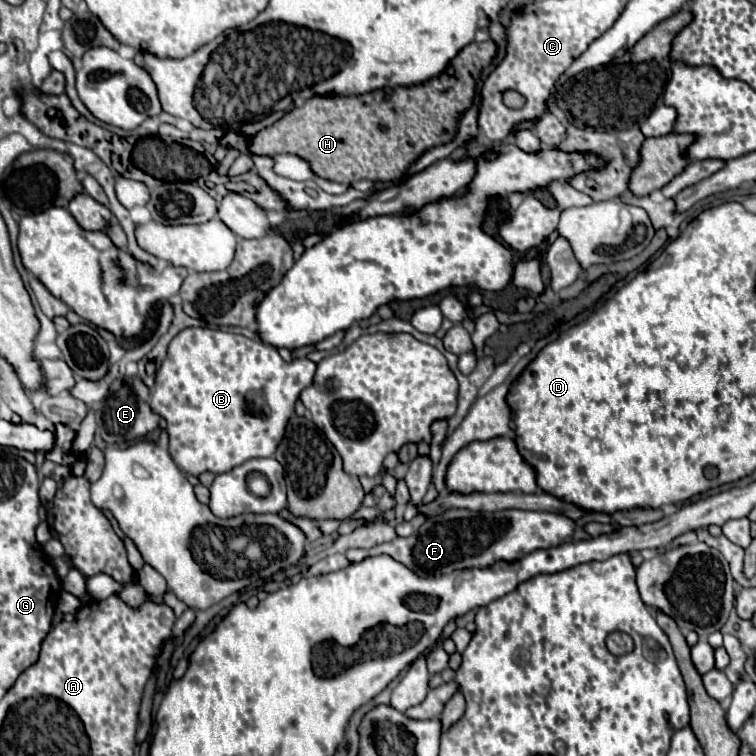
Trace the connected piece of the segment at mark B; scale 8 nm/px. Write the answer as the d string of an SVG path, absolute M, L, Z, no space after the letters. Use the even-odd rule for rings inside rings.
M187 327L183 329L181 333L177 333L173 337L173 341L169 343L169 349L167 349L167 357L163 359L161 367L157 369L157 375L155 375L155 387L151 391L151 411L157 413L161 419L167 421L167 433L169 433L169 455L173 459L173 463L179 467L181 473L185 475L193 475L193 477L199 477L201 473L209 471L209 473L227 473L235 467L239 467L241 463L249 461L249 459L255 459L255 457L271 457L279 445L279 441L283 439L283 433L285 433L285 427L287 427L287 421L291 419L291 415L295 413L295 401L299 399L301 391L311 385L313 377L315 377L315 369L317 365L309 359L293 359L293 361L283 361L279 351L263 341L255 341L255 339L247 339L243 335L233 335L233 333L227 333L227 331L219 331L219 329L207 329L207 327Z

